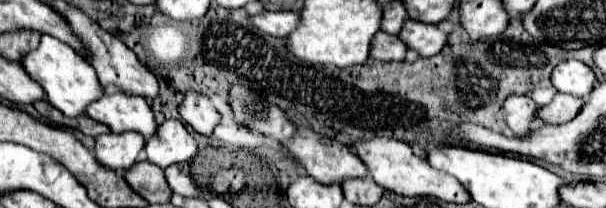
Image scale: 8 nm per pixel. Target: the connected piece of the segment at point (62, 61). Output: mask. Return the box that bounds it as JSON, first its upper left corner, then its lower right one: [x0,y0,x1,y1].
[21,35,105,117]

